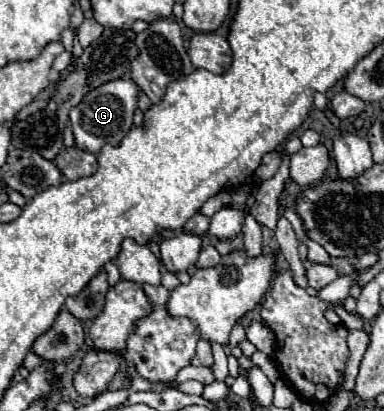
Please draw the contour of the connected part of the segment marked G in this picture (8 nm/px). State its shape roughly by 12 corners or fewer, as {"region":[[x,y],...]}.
{"region":[[113,79],[69,113],[77,147],[97,155],[133,127],[139,89]]}

